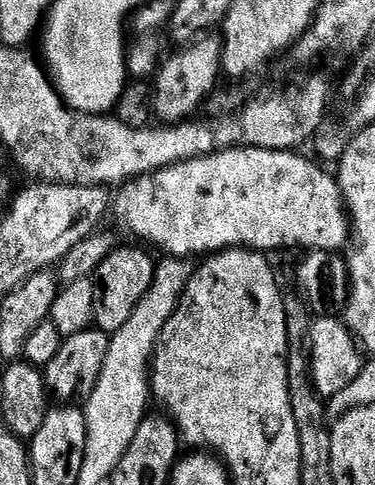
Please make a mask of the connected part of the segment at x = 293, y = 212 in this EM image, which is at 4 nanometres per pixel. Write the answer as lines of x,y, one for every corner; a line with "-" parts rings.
223,148
211,152
208,156
195,156
193,160
181,160
179,164
172,164
168,168
161,168
159,172
151,172
149,176
137,177
117,189
118,197
114,200
114,216
118,224
126,232
131,232
138,241
151,249
159,248
166,252
170,258
191,258
190,256
205,257
207,254
222,252
225,248
249,248
263,254
274,254
277,248
298,248
303,250
317,250
319,252
337,253
347,247
352,236
350,218
346,211
346,200
342,197
342,191
337,179
330,176
321,168
321,163
313,164
306,156
298,156
297,151
281,152
280,150
268,150
267,148

